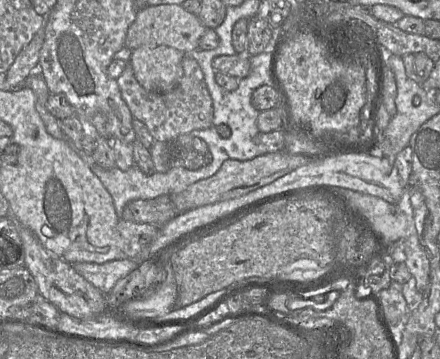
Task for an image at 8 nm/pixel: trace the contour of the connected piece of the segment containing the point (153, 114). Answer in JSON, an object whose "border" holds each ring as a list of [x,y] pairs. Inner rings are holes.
{"border":[[[185,54],[182,67],[184,75],[179,85],[166,93],[156,93],[143,88],[134,76],[129,62],[116,80],[121,95],[133,118],[143,122],[155,141],[173,142],[179,135],[191,133],[194,130],[207,129],[213,121],[213,104],[204,74],[192,57]]]}

